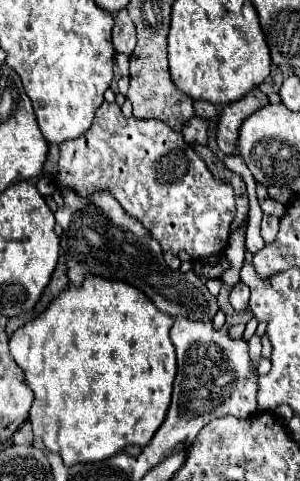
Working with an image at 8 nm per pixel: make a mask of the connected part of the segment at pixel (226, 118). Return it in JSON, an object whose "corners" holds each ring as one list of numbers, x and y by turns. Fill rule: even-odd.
{"corners":[[254,89,244,98,224,106,220,122,218,122,218,146,224,154,238,154,238,132,242,122,252,112,256,112,258,108,267,104,269,104,268,97,258,89]]}

